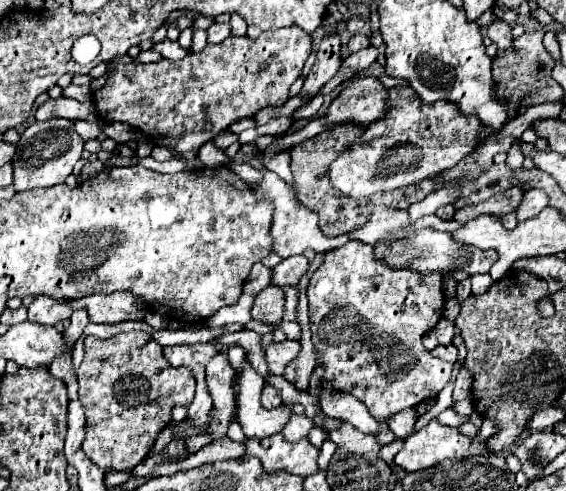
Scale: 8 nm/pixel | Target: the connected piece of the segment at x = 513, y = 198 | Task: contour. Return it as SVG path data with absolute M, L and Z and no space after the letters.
M510 188L506 192L498 192L488 202L482 202L482 204L476 204L476 206L466 206L466 210L458 210L454 220L466 222L466 220L472 220L472 218L488 214L488 212L490 212L490 216L502 218L510 212L516 212L516 208L522 200L522 194L524 194L522 188Z

